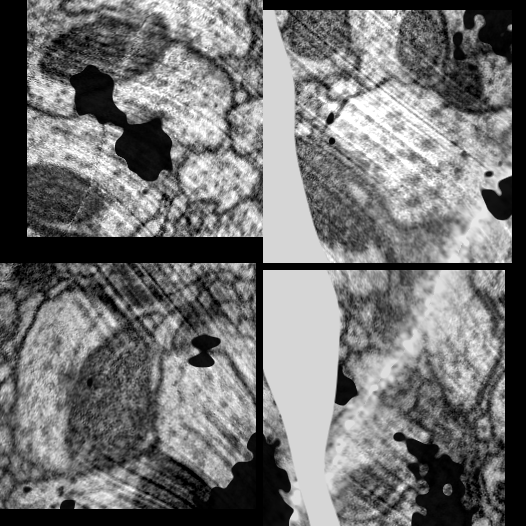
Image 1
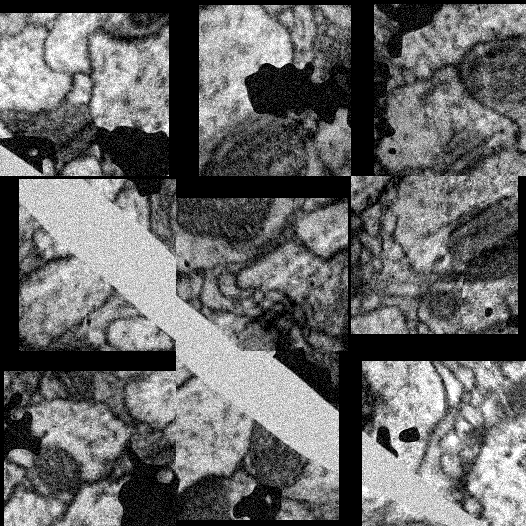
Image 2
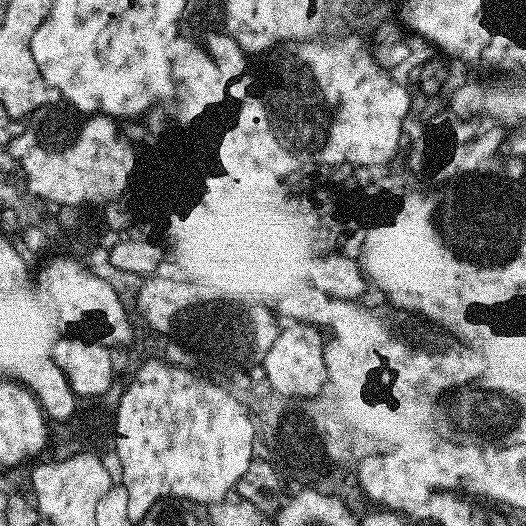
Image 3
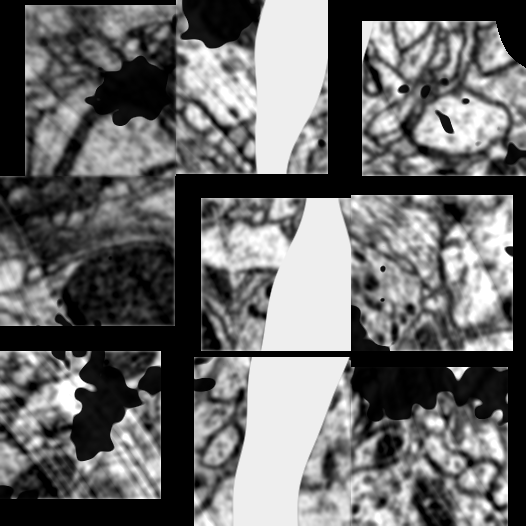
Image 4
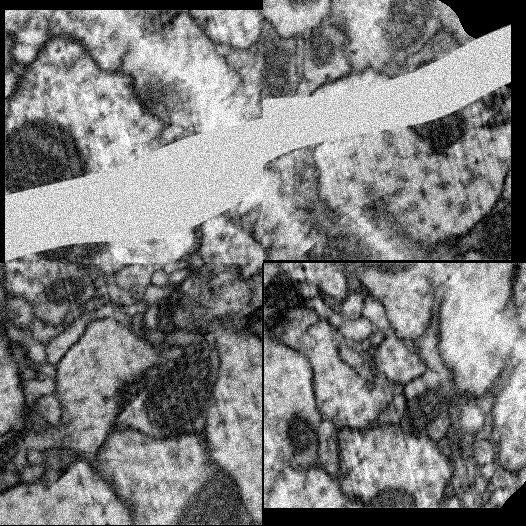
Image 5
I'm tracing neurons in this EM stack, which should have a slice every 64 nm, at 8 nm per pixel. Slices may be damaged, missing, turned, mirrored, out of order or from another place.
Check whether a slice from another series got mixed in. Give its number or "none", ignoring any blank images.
4

